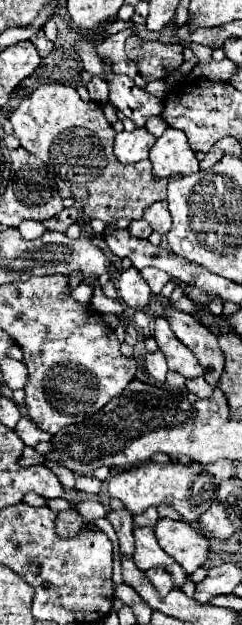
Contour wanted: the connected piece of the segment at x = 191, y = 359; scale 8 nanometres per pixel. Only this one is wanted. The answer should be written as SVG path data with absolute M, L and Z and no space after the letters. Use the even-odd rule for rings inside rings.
M155 323L153 329L153 339L157 341L159 349L165 353L167 365L171 371L181 373L185 379L195 379L203 375L203 367L197 361L197 357L191 353L189 347L185 347L175 333L171 331L171 325L165 323Z

